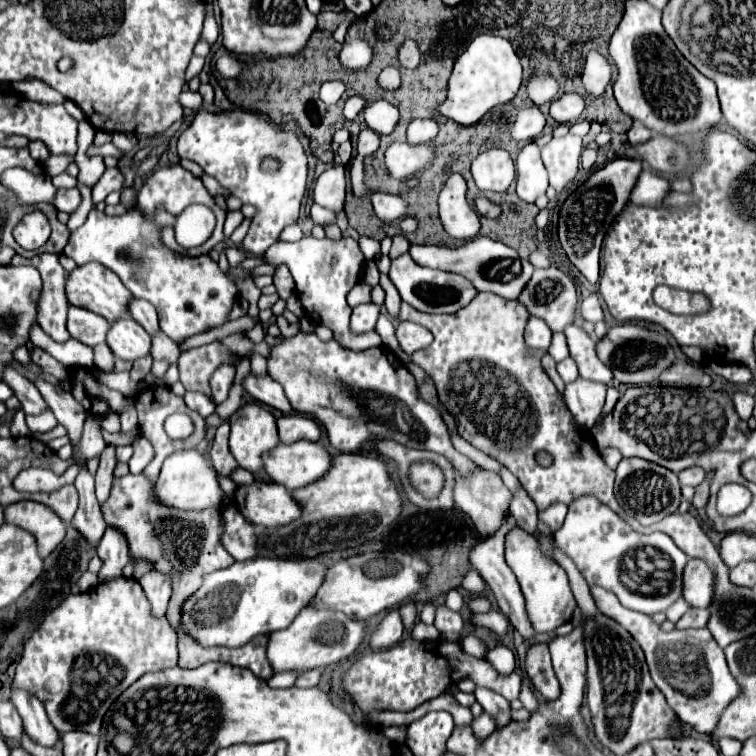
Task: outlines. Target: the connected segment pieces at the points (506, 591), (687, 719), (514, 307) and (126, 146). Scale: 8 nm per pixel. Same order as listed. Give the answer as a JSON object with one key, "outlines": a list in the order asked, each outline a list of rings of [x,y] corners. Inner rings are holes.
{"outlines":[[[[509,518],[509,522],[505,522],[505,524],[499,528],[499,532],[495,532],[495,534],[493,534],[491,538],[487,538],[485,542],[477,544],[477,546],[471,550],[471,564],[473,564],[473,568],[483,576],[483,580],[487,582],[489,590],[493,592],[493,596],[495,596],[495,600],[497,600],[497,604],[499,604],[499,610],[509,618],[511,626],[513,626],[525,640],[533,640],[533,638],[537,636],[537,632],[535,632],[531,620],[529,620],[529,616],[527,616],[523,592],[521,592],[521,588],[519,588],[519,584],[517,584],[517,578],[515,578],[515,574],[511,572],[511,568],[507,566],[505,556],[503,556],[503,554],[505,554],[505,536],[507,536],[513,528],[517,528],[517,526],[519,526],[519,524],[517,524],[513,518]]],[[[591,586],[591,596],[605,616],[617,620],[623,628],[631,632],[631,636],[639,642],[639,646],[645,652],[651,678],[657,684],[657,688],[665,694],[669,706],[675,710],[675,714],[689,726],[693,726],[697,732],[709,734],[711,722],[719,722],[721,712],[727,704],[731,704],[737,696],[741,696],[741,686],[729,672],[727,660],[723,650],[715,644],[711,632],[707,628],[701,630],[671,630],[663,632],[659,624],[653,622],[651,616],[633,612],[621,606],[615,594],[607,592],[601,586]]],[[[479,292],[479,294],[475,296],[475,300],[471,300],[471,304],[467,304],[467,308],[461,308],[461,310],[455,312],[455,314],[429,314],[419,312],[402,301],[401,320],[419,322],[419,324],[423,324],[425,328],[429,328],[431,334],[435,336],[433,342],[431,342],[431,346],[427,346],[425,350],[413,352],[411,360],[413,360],[417,366],[421,366],[421,368],[427,372],[427,376],[435,382],[437,396],[439,396],[441,404],[447,408],[447,412],[453,414],[453,418],[455,418],[455,422],[457,422],[457,428],[459,428],[459,434],[461,434],[469,444],[473,444],[473,446],[479,448],[481,452],[489,454],[491,458],[495,458],[497,462],[501,462],[503,466],[507,466],[507,468],[519,478],[519,482],[523,484],[523,488],[527,490],[527,494],[535,500],[535,504],[537,504],[539,510],[547,508],[547,504],[553,504],[553,502],[565,502],[565,504],[569,504],[573,498],[577,498],[577,496],[581,496],[581,494],[595,494],[599,500],[603,500],[603,504],[607,504],[609,508],[613,508],[621,518],[627,516],[627,512],[623,512],[623,508],[619,508],[619,502],[617,502],[615,496],[613,496],[613,478],[615,478],[615,472],[613,472],[611,468],[607,468],[605,462],[603,462],[603,458],[601,458],[601,454],[595,452],[595,447],[593,446],[593,441],[590,440],[590,436],[588,435],[588,439],[585,439],[585,434],[583,434],[583,432],[579,434],[579,428],[575,428],[575,422],[571,420],[571,412],[567,412],[561,394],[557,392],[557,388],[555,388],[555,384],[551,382],[551,378],[547,376],[547,372],[541,368],[541,362],[539,362],[539,360],[541,360],[541,352],[531,350],[531,356],[523,356],[523,352],[529,350],[529,348],[523,344],[523,330],[525,330],[525,324],[527,324],[527,320],[529,320],[527,310],[523,310],[523,304],[517,304],[517,300],[505,300],[505,298],[495,296],[495,294],[489,294],[489,292]],[[537,450],[547,450],[549,454],[553,454],[553,458],[555,458],[555,460],[553,460],[553,466],[549,466],[549,468],[539,466],[539,464],[535,462],[535,452],[537,452]]],[[[115,132],[113,134],[113,144],[123,152],[131,152],[137,144],[137,136],[135,134],[125,134],[125,132]]]]}

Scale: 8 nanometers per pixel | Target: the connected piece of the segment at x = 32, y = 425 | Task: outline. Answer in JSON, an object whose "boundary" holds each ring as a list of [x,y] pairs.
{"boundary":[[[37,414],[37,416],[25,416],[27,426],[31,432],[49,432],[53,430],[59,422],[53,414]]]}

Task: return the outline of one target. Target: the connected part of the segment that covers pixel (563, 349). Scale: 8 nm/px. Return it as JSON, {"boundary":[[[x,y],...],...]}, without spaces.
{"boundary":[[[563,332],[553,334],[553,342],[551,342],[551,348],[549,348],[549,354],[553,356],[555,362],[561,362],[561,360],[565,360],[569,356],[567,342],[565,342],[565,334]]]}

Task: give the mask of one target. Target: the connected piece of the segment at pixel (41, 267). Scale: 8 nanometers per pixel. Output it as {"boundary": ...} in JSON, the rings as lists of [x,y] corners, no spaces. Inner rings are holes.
{"boundary":[[[15,254],[13,264],[31,264],[41,272],[43,288],[37,300],[37,324],[55,342],[65,343],[71,337],[66,328],[69,306],[63,296],[65,270],[59,264],[59,256],[57,254],[37,254],[33,258],[23,258]]]}

